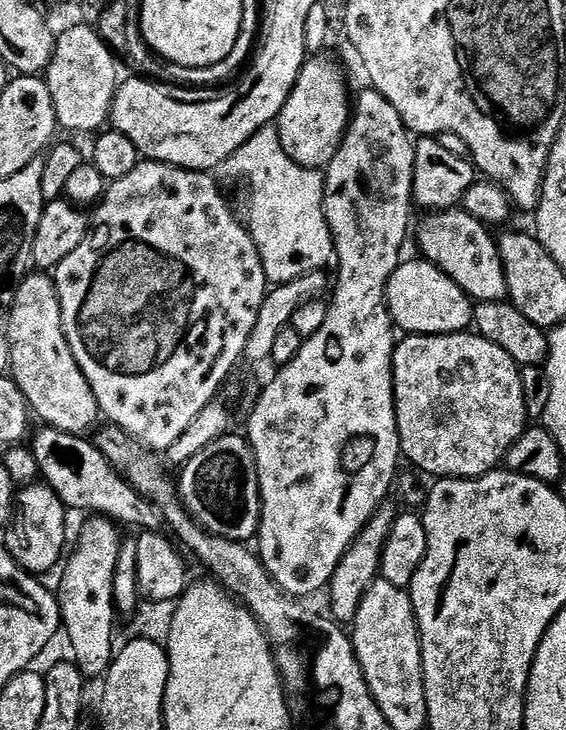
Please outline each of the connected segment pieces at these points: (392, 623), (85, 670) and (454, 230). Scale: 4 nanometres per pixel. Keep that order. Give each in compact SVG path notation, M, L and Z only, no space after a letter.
M377 578L358 606L358 614L351 622L350 635L356 657L370 686L370 694L380 708L384 702L426 700L420 628L416 624L412 597L405 589Z
M92 518L80 536L80 545L72 557L67 557L63 565L64 577L60 580L60 618L63 631L68 631L68 640L72 643L74 663L80 667L85 678L103 678L112 664L112 631L116 628L118 613L112 601L114 574L118 566L122 539L121 529L108 518Z
M444 210L439 214L432 214L428 221L420 228L419 255L427 259L428 263L437 265L473 301L504 300L508 295L508 284L504 281L504 263L500 260L500 249L497 241L487 227L475 220L469 212L463 210Z

